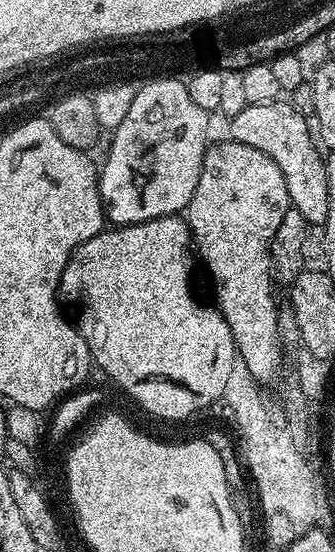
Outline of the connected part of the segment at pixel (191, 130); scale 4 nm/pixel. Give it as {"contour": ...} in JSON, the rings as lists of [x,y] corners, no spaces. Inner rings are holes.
{"contour":[[[176,76],[146,80],[138,88],[135,103],[131,103],[131,111],[127,111],[123,123],[112,130],[113,142],[109,145],[105,166],[102,164],[99,169],[101,204],[110,226],[134,225],[160,217],[172,217],[188,210],[191,195],[195,195],[195,187],[199,184],[205,150],[211,144],[210,114],[191,100],[188,84],[179,80]]]}

